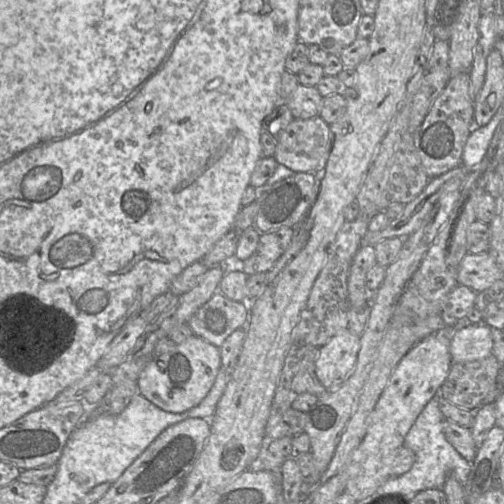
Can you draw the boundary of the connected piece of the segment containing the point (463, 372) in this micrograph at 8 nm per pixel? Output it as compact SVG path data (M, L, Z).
M493 355L478 361L453 363L439 389L441 397L457 407L476 411L493 390L500 366Z

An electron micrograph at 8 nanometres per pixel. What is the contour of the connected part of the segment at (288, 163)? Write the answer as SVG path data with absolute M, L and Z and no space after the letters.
M320 116L294 119L275 140L273 158L295 173L322 169L332 149L330 125Z

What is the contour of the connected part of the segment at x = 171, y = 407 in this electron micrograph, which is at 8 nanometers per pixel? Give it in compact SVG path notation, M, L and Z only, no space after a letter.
M192 335L147 364L137 381L138 392L164 411L183 413L197 406L206 397L220 368L220 348Z

